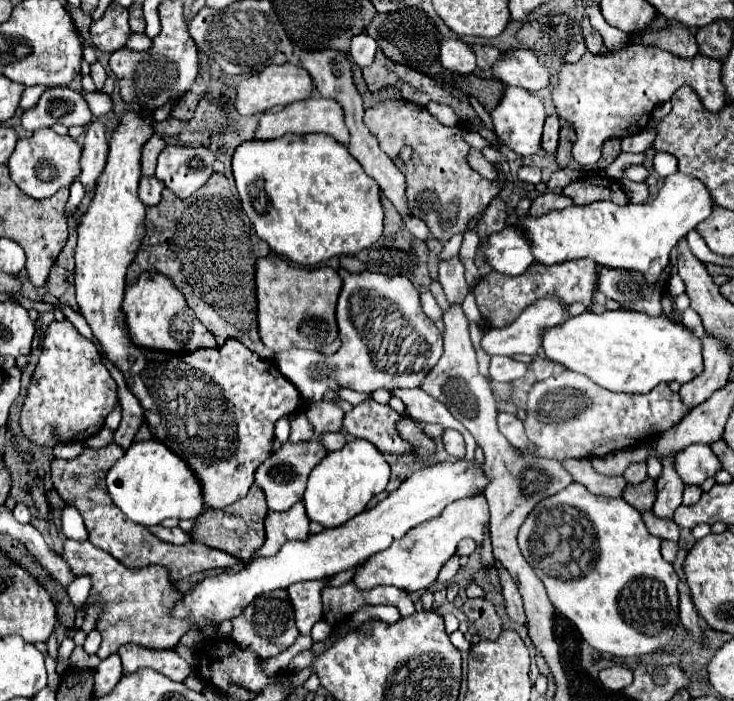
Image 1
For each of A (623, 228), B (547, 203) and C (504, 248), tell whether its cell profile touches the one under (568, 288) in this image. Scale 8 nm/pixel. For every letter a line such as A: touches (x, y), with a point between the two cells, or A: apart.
A: touches (568, 260)
B: apart
C: touches (513, 275)

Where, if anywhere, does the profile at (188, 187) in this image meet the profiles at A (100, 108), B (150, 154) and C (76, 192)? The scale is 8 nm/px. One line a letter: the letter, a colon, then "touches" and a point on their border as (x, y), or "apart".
A: apart
B: touches (157, 158)
C: apart

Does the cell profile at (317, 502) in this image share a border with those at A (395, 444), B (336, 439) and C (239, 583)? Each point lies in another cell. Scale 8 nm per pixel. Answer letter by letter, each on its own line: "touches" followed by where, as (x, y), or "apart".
A: touches (370, 442)
B: touches (338, 449)
C: touches (345, 521)

